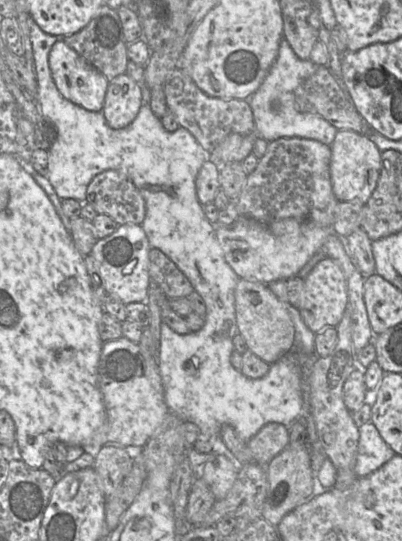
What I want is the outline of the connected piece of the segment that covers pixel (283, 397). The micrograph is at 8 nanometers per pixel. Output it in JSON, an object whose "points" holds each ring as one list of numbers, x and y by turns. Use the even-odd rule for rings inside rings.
{"points":[[31,16,26,24,30,31,34,55,40,111,57,128,57,139,46,151,48,154,48,180,60,199,73,198,80,202,87,202,86,191,93,177,106,170,117,170,123,173,138,188,145,201,145,218,141,226,147,236,150,248,158,248,176,264,194,290,202,297,206,306,204,326,197,332,178,334,164,322,160,324,158,368,164,388,165,403,170,412,184,422,196,424,202,434,210,437,211,452,225,455,230,460,234,460,220,436,223,425,232,426,238,437,247,443,263,426,269,423,279,423,289,427,305,413,302,368,298,355,316,355,316,333,306,326,299,309,289,303,287,280,273,281,268,287,283,304,293,321,295,348,279,361,271,364,268,373,258,379,247,378,233,368,230,363,230,355,234,350,233,337,238,333,235,315,235,288,240,278,225,260,216,237,215,224,206,218,203,205,197,198,196,177,201,166,207,160,207,152,187,129,180,126,174,132,165,130,161,120,154,115,149,104,141,105,136,118,128,126,113,129,109,127,101,111,89,111,65,99,56,87,48,61,53,44,62,40,63,36,45,33]]}

